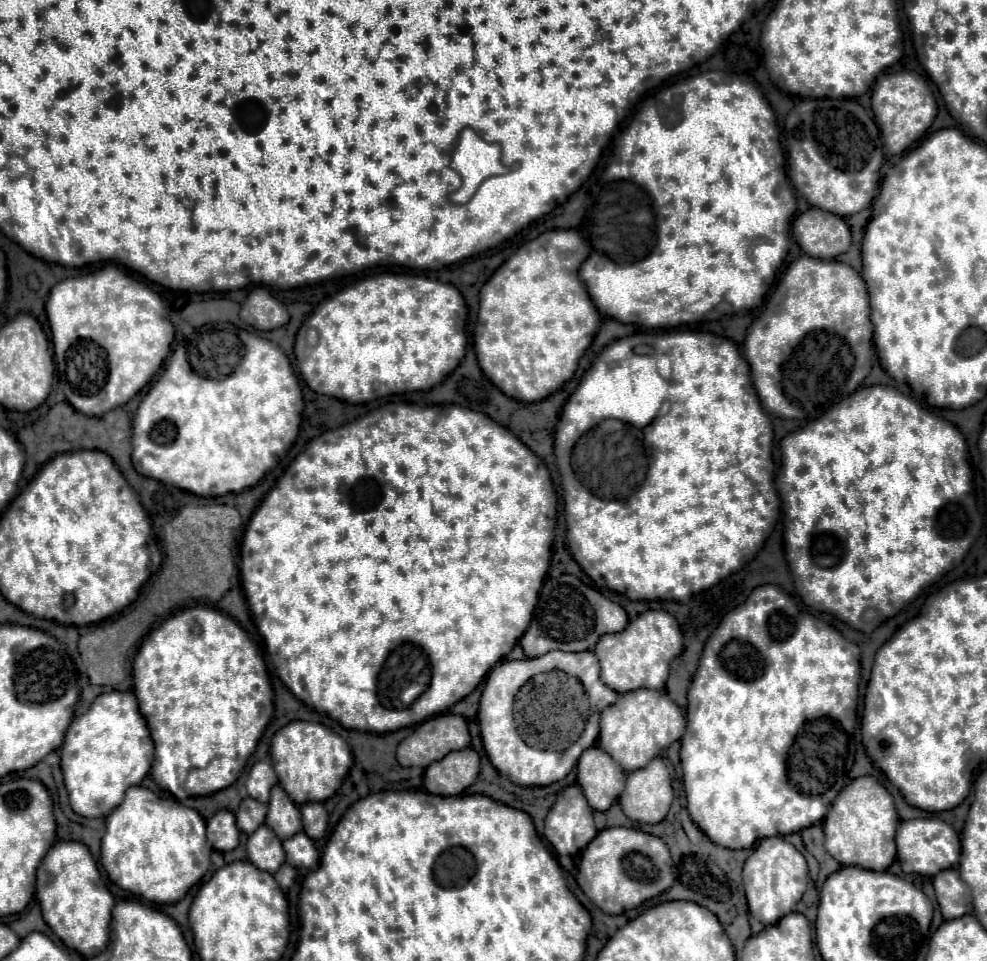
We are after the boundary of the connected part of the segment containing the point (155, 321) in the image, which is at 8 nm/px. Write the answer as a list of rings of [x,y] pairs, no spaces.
[[[114,265],[54,285],[46,301],[46,315],[52,329],[54,359],[60,375],[66,379],[64,395],[76,411],[88,417],[102,417],[104,413],[128,403],[162,367],[174,341],[174,327],[166,315],[162,297]]]

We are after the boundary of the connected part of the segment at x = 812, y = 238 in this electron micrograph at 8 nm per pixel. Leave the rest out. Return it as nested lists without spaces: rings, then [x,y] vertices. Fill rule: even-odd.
[[[814,207],[796,217],[792,233],[800,249],[818,259],[834,259],[846,253],[852,243],[850,229],[842,217]]]

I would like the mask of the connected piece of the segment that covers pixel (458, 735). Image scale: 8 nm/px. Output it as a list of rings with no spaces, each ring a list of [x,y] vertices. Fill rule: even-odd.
[[[444,713],[426,719],[418,729],[406,737],[396,751],[402,767],[428,767],[444,755],[470,745],[470,733],[462,715]]]

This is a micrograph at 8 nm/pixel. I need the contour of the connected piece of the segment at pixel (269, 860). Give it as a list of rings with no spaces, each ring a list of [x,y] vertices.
[[[266,825],[258,827],[246,843],[246,851],[248,851],[248,859],[260,867],[262,871],[268,873],[276,873],[280,869],[280,865],[284,863],[284,847],[282,841],[276,839],[274,831]]]

